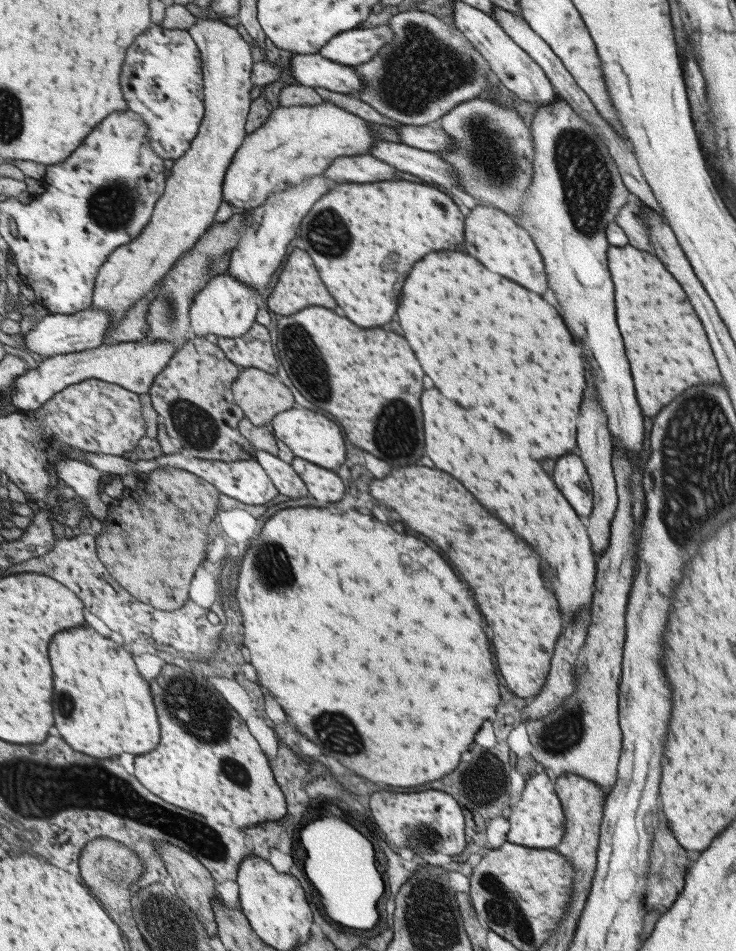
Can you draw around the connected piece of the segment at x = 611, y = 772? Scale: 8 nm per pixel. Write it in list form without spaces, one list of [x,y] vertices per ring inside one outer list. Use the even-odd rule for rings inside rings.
[[[617,448],[613,464],[617,464],[617,492],[621,492],[621,504],[617,504],[617,516],[613,516],[613,536],[609,536],[609,548],[595,557],[596,575],[589,604],[591,625],[584,650],[576,662],[576,691],[543,719],[527,719],[523,722],[533,746],[529,755],[543,766],[548,777],[577,774],[595,782],[607,793],[615,782],[615,768],[621,749],[621,732],[617,726],[617,682],[621,676],[619,662],[623,646],[623,616],[631,586],[635,539],[633,521],[636,519],[633,517],[632,493],[635,462],[627,452]]]

